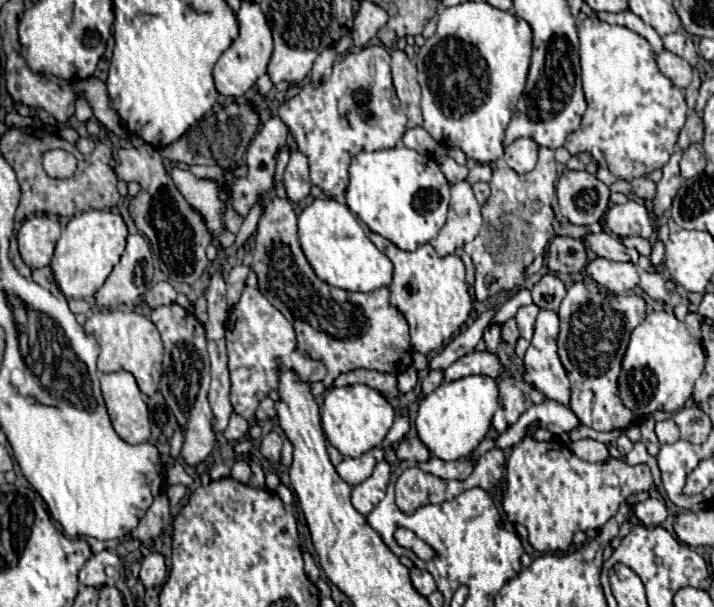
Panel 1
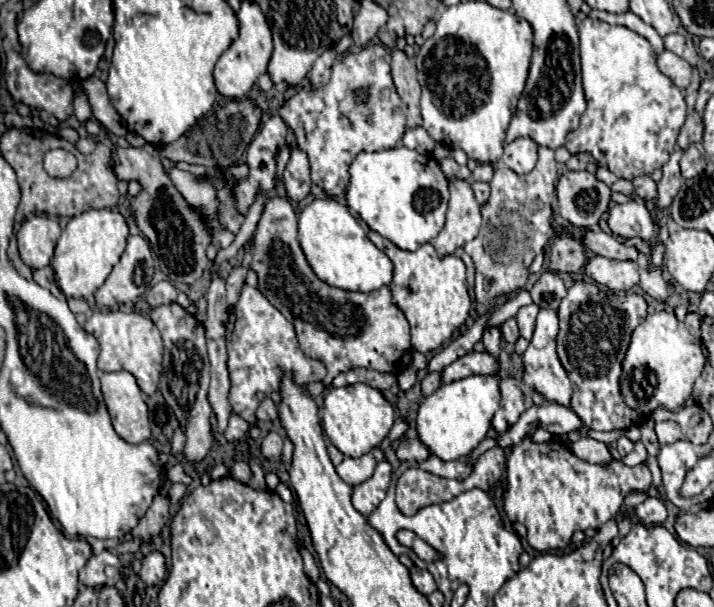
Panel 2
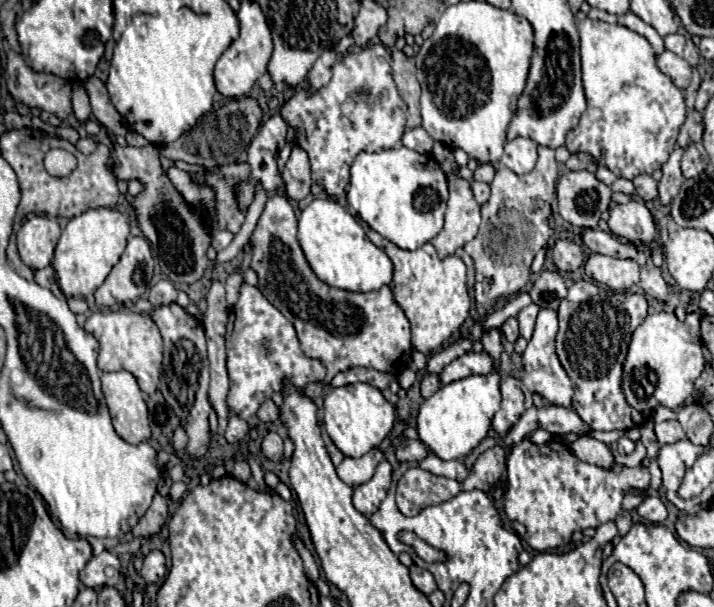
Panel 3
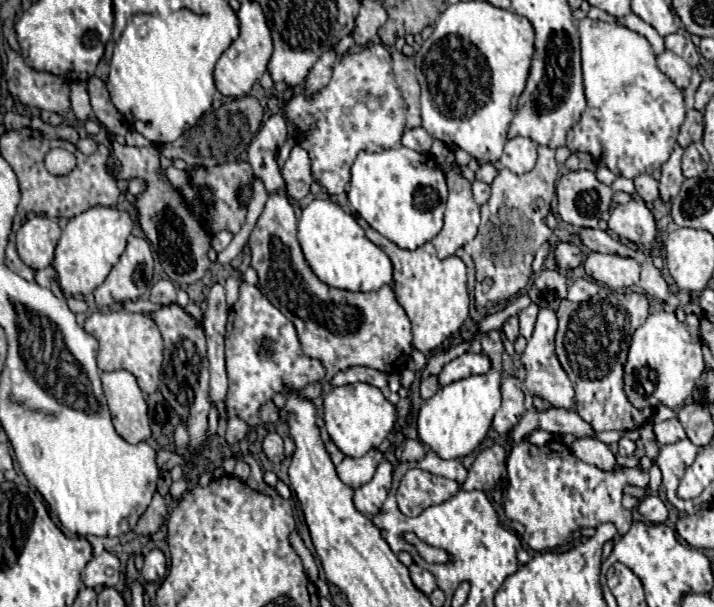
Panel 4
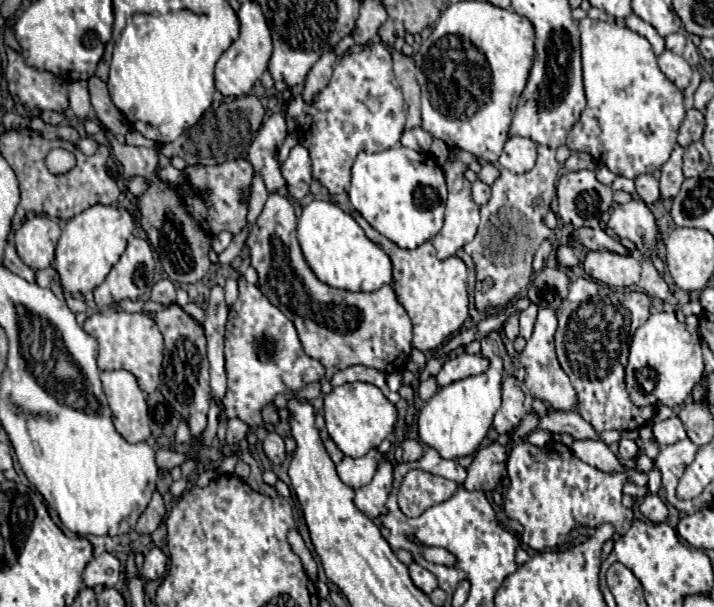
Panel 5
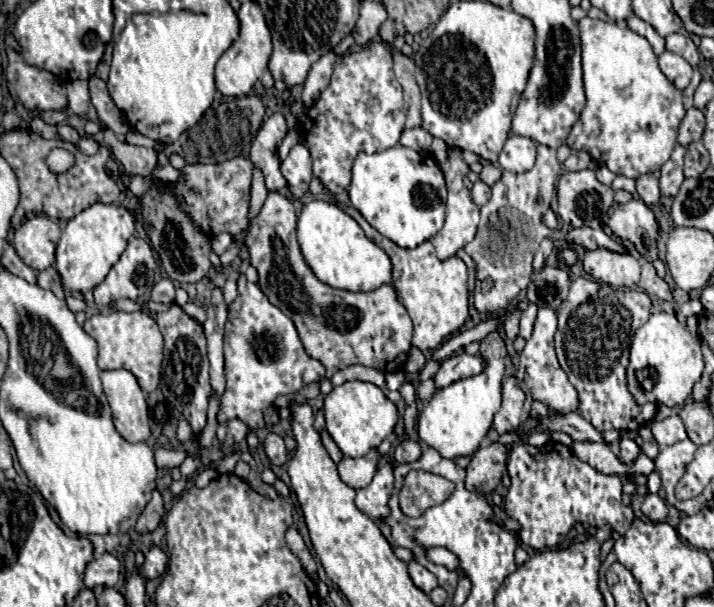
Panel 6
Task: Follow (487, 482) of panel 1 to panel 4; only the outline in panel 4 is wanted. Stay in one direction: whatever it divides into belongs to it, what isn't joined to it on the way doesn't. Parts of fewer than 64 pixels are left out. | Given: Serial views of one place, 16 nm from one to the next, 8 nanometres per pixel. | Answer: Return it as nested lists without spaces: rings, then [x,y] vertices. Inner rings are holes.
[[[492,444],[476,456],[472,466],[468,468],[468,478],[462,484],[464,490],[494,490],[506,472],[506,448],[500,444]]]

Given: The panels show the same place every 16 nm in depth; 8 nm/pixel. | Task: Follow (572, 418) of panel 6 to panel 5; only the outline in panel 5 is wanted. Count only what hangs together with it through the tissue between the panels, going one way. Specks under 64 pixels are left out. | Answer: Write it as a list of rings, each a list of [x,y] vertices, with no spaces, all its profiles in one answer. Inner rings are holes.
[[[550,410],[546,416],[538,416],[530,412],[528,420],[524,420],[520,428],[516,428],[514,432],[516,440],[538,428],[548,432],[566,432],[574,440],[600,440],[600,434],[578,412],[556,412],[556,410]]]

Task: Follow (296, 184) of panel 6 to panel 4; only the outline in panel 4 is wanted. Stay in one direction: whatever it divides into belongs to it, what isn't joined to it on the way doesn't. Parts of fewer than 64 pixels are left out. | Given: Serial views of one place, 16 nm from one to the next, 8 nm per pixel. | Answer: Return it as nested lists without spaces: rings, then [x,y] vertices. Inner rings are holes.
[[[296,144],[282,166],[282,176],[286,180],[288,196],[294,200],[302,200],[310,192],[312,172],[310,172],[310,158],[300,144]]]

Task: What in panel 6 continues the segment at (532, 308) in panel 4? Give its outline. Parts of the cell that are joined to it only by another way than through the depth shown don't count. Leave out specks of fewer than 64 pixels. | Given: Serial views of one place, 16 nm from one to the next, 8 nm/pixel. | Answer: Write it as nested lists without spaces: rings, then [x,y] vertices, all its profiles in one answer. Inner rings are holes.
[[[528,304],[528,308],[522,312],[522,318],[520,318],[520,336],[524,340],[528,340],[528,336],[532,336],[532,326],[534,326],[534,320],[536,320],[536,304]]]

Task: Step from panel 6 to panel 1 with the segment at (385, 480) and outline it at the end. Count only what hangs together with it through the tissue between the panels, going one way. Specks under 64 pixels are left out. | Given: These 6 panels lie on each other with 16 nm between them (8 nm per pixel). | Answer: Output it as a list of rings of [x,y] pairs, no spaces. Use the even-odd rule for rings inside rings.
[[[384,460],[374,468],[374,472],[372,472],[372,476],[368,480],[364,480],[362,484],[352,488],[354,508],[360,514],[368,516],[378,506],[378,502],[384,498],[388,482],[390,482],[390,464]]]

